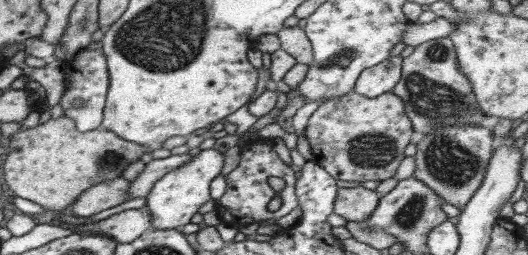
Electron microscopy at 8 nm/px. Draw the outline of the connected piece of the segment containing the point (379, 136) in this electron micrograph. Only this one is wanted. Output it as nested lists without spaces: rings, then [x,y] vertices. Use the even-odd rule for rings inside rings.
[[[351,92],[325,100],[311,113],[303,135],[309,143],[312,161],[331,178],[345,182],[381,181],[392,177],[404,157],[405,146],[415,137],[411,121],[404,113],[403,101],[392,92],[384,92],[374,97]]]

